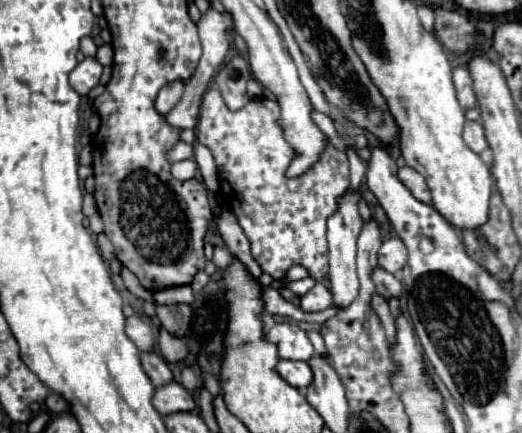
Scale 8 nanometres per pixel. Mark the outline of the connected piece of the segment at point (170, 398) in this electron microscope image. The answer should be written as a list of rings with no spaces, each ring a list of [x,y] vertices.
[[[173,381],[165,387],[155,389],[153,405],[165,417],[165,415],[179,413],[179,411],[193,411],[195,409],[195,399],[177,381]]]

